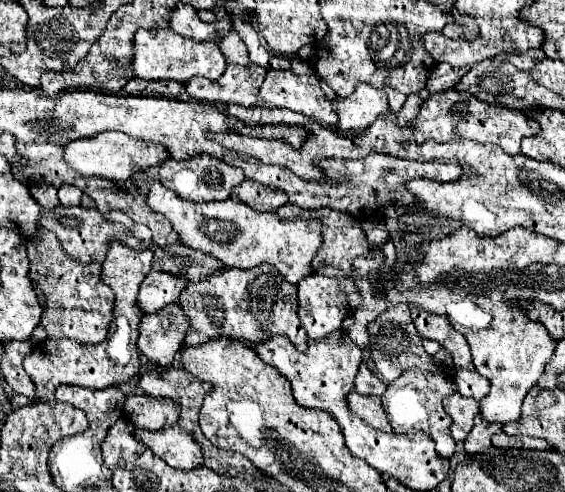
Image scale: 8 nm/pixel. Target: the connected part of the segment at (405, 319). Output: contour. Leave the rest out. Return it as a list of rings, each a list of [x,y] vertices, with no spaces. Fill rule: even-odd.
[[[398,303],[394,307],[388,307],[378,321],[370,323],[370,343],[372,343],[372,361],[376,365],[376,369],[380,371],[382,379],[386,383],[392,383],[394,379],[398,379],[404,371],[410,371],[414,367],[418,369],[426,369],[426,371],[436,371],[442,373],[442,369],[434,363],[434,359],[424,351],[422,347],[422,337],[416,331],[412,317],[410,317],[410,309],[406,303]]]

